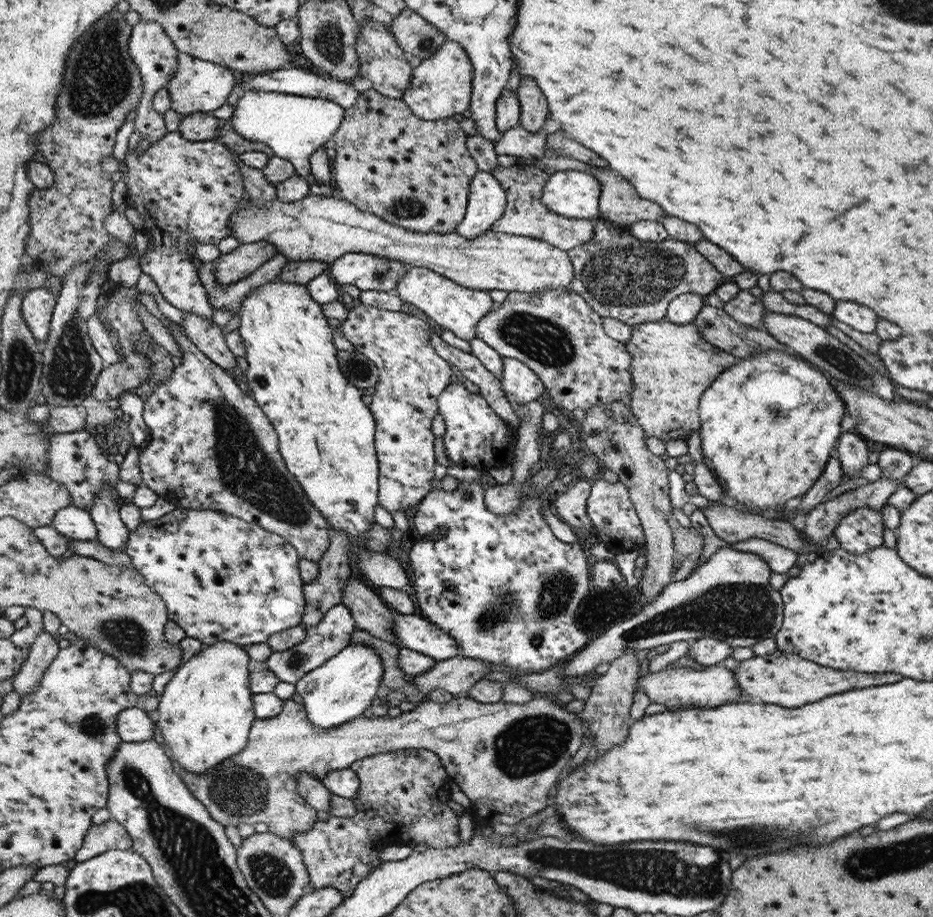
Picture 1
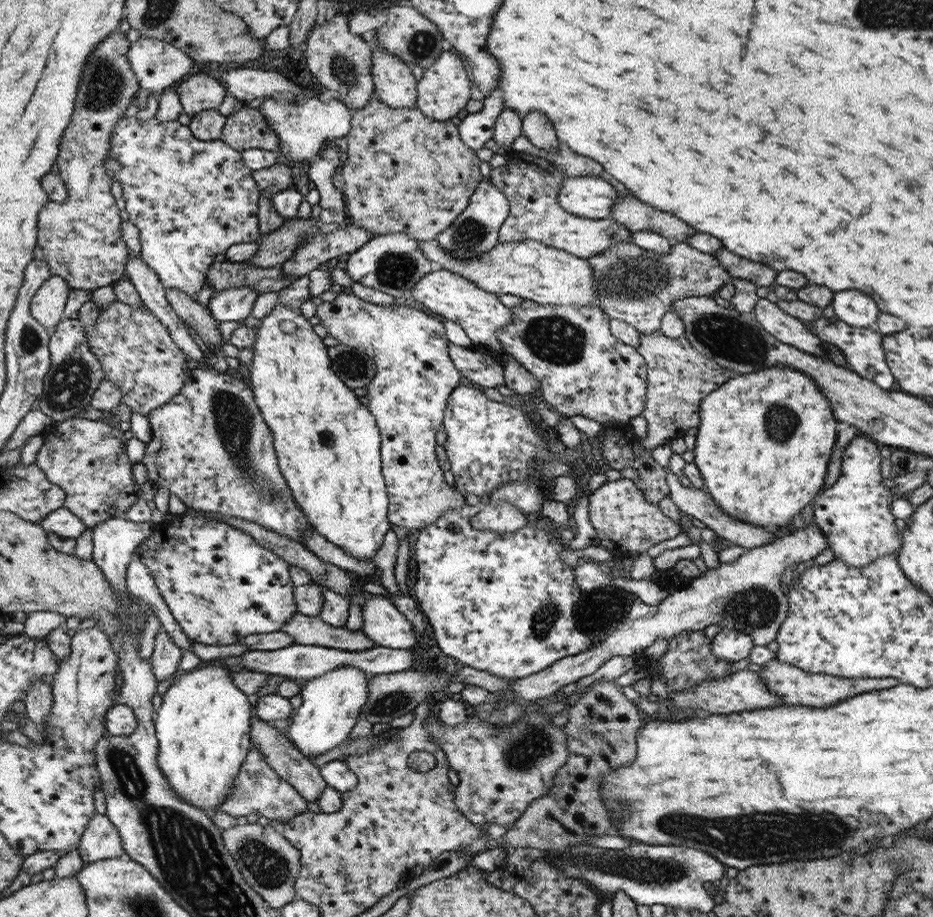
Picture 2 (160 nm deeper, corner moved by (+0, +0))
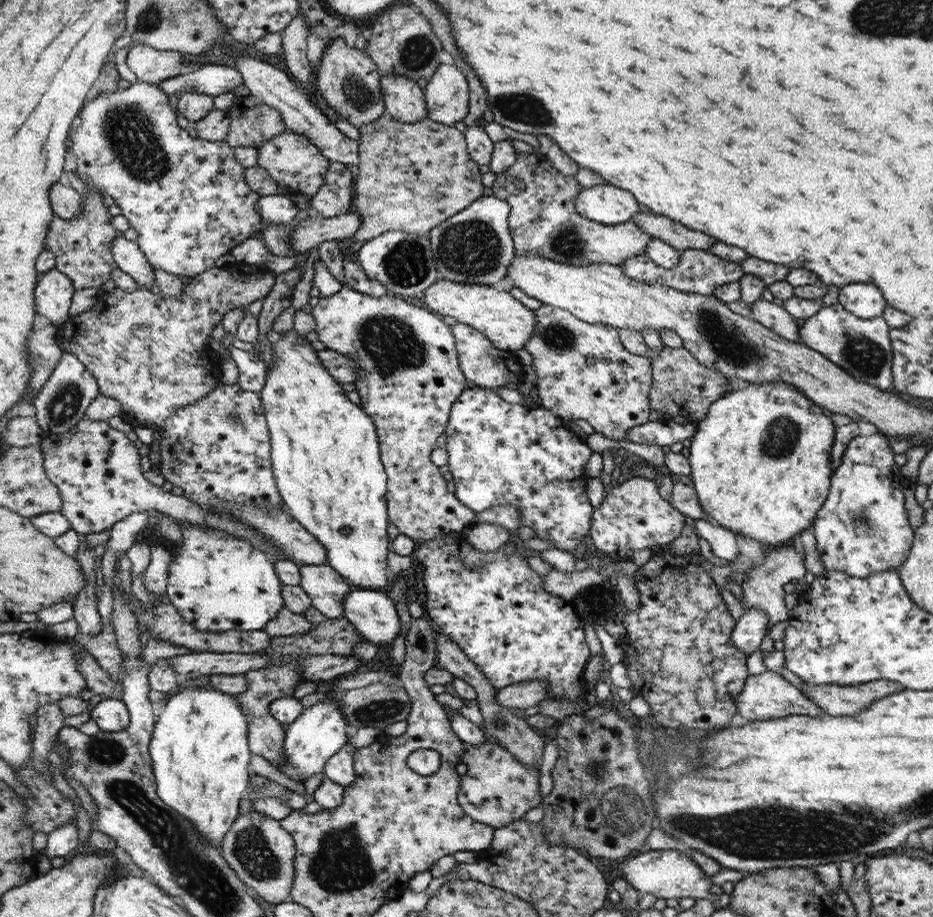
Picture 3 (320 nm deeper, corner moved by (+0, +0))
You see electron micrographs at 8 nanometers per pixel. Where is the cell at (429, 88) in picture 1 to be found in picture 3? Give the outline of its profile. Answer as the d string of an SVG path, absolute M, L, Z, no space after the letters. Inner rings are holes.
M440 64L425 90L428 118L456 126L468 114L468 83L456 65Z

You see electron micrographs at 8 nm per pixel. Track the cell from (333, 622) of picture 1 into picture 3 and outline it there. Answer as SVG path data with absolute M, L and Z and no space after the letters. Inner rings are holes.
M300 565L301 583L312 600L311 606L328 617L343 616L343 598L353 588L329 565Z

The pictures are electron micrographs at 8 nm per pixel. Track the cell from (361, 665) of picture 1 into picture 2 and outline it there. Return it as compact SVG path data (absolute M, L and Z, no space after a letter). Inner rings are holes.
M341 666L322 676L307 680L300 688L300 704L294 709L294 714L288 720L288 736L292 743L300 749L301 753L312 760L328 750L332 750L338 744L350 738L353 728L357 726L361 710L366 699L369 698L370 676L359 668L353 666Z

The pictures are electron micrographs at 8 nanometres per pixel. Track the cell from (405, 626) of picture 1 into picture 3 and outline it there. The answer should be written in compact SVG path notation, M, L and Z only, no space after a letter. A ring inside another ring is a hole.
M353 589L343 598L343 616L346 617L361 634L364 641L377 646L392 646L400 632L400 617L393 600L381 590Z

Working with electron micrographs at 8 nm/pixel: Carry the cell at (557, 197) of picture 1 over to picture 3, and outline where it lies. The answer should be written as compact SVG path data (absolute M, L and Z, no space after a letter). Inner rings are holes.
M610 183L592 188L581 187L575 196L575 207L582 216L600 224L622 224L633 220L640 211L633 193Z

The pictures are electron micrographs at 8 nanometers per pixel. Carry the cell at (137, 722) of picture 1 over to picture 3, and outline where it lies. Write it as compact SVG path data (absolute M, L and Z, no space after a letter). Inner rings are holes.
M120 699L101 700L92 708L90 716L105 735L115 735L132 722L128 706Z

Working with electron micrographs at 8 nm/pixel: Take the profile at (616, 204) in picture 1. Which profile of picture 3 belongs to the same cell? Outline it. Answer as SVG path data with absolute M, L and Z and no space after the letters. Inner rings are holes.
M639 211L633 216L632 221L644 232L666 241L666 244L673 245L679 251L684 251L687 248L708 251L718 241L713 236L688 228L667 216L658 215L654 212L644 213Z

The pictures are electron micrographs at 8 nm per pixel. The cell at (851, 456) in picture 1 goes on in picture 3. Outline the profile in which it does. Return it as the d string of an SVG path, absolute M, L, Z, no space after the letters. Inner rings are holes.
M880 433L872 436L857 436L853 438L846 447L841 458L841 463L834 470L834 488L830 488L830 500L826 500L826 508L822 508L822 516L818 516L818 524L813 524L815 530L815 539L817 540L817 551L820 553L821 561L825 564L825 570L836 570L845 572L854 578L866 578L875 572L884 572L885 570L897 570L906 560L914 540L914 531L908 523L908 514L904 507L904 492L911 485L913 480L906 478L901 472L901 466L895 463L895 453L890 448L890 438Z

